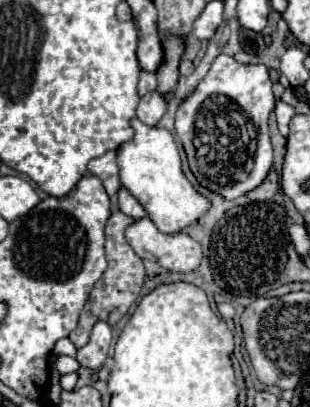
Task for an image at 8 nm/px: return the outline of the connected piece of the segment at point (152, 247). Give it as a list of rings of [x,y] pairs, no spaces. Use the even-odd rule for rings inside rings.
[[[144,217],[126,229],[126,241],[142,259],[156,261],[160,267],[174,273],[192,273],[202,263],[202,247],[188,233],[166,235]]]

